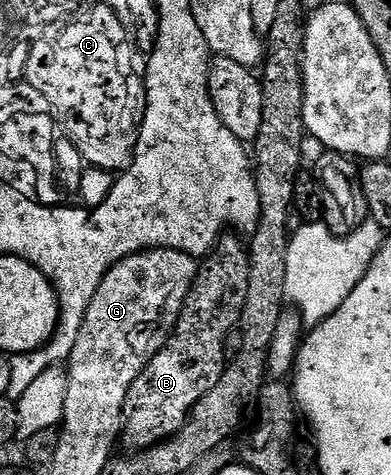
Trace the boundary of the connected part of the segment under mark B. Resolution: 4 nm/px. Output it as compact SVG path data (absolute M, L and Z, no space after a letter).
M233 233L222 234L218 244L204 260L198 270L195 281L189 290L189 296L181 310L181 315L173 325L173 334L165 343L163 350L139 373L139 377L131 385L125 398L123 412L123 430L119 439L123 444L133 449L148 449L162 443L164 439L175 434L188 417L193 407L219 381L225 372L226 361L223 357L223 341L227 333L241 322L243 301L247 301L247 277L249 276L249 252L246 244L240 243L238 236Z

